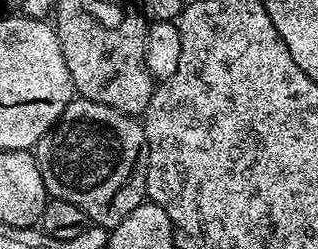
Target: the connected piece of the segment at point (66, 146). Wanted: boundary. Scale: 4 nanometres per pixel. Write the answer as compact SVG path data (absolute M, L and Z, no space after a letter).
M74 97L32 153L40 168L40 176L44 176L47 195L76 204L76 208L80 208L80 212L84 212L93 225L113 228L146 198L146 127L135 115L108 108L108 104Z

